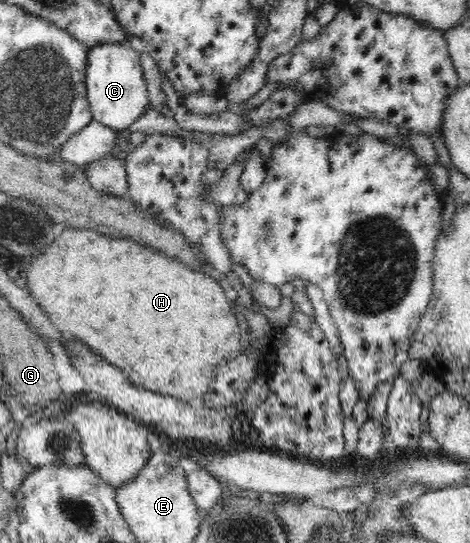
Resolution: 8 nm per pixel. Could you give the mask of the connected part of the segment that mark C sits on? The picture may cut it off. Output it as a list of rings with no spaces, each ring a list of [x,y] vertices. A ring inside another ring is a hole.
[[[103,43],[88,49],[85,84],[93,121],[114,131],[123,131],[129,130],[132,123],[144,115],[150,102],[140,55],[126,43]]]

